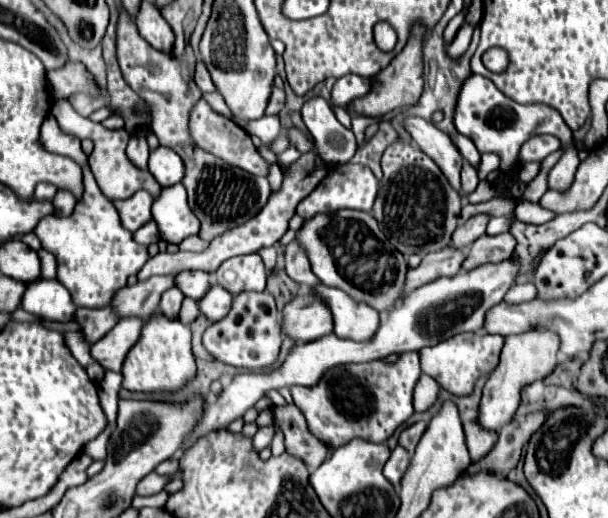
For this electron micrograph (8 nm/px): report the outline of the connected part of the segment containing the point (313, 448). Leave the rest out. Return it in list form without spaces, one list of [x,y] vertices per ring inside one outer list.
[[[271,404],[271,408],[275,414],[275,424],[279,424],[285,434],[285,450],[301,458],[309,466],[309,470],[315,470],[331,454],[329,446],[309,432],[307,420],[295,404]]]

